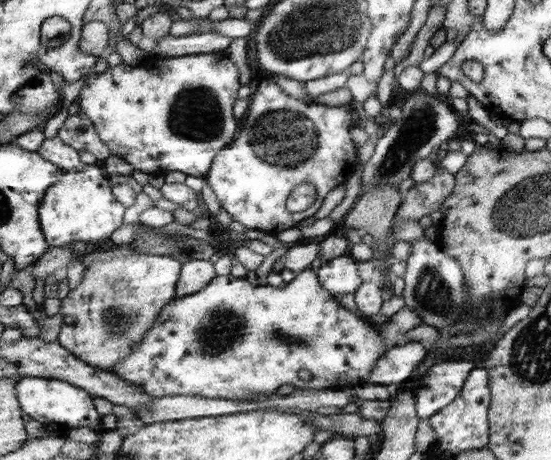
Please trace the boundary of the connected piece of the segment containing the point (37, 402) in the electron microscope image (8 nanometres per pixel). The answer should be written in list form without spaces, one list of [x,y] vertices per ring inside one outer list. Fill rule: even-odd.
[[[23,376],[16,385],[16,396],[22,411],[32,419],[45,424],[59,423],[67,427],[87,427],[87,429],[99,429],[101,415],[93,407],[93,397],[90,392],[75,384],[67,383],[66,380],[40,378],[39,376]]]

